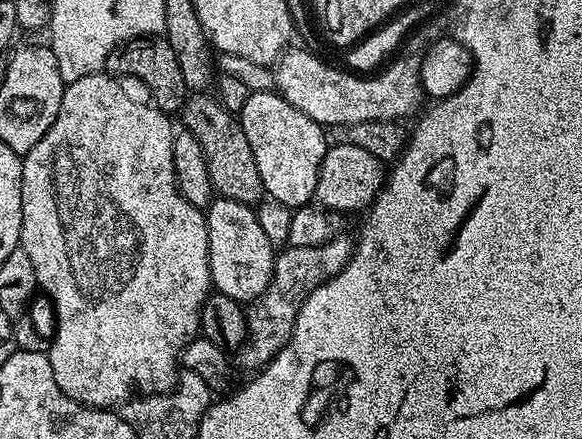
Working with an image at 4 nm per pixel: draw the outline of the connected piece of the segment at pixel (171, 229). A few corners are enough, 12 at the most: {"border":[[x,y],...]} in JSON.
{"border":[[103,71],[23,153],[54,382],[176,387],[210,295],[169,113]]}

